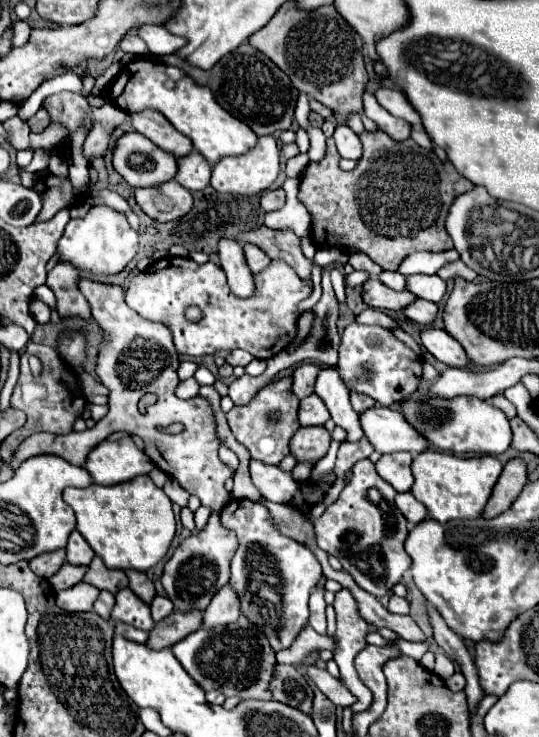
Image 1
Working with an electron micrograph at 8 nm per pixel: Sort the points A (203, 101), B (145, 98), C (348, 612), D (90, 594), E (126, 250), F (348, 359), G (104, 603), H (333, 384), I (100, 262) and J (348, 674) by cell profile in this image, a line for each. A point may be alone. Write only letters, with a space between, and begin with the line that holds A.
A B
C J
D
E I
F
G
H

